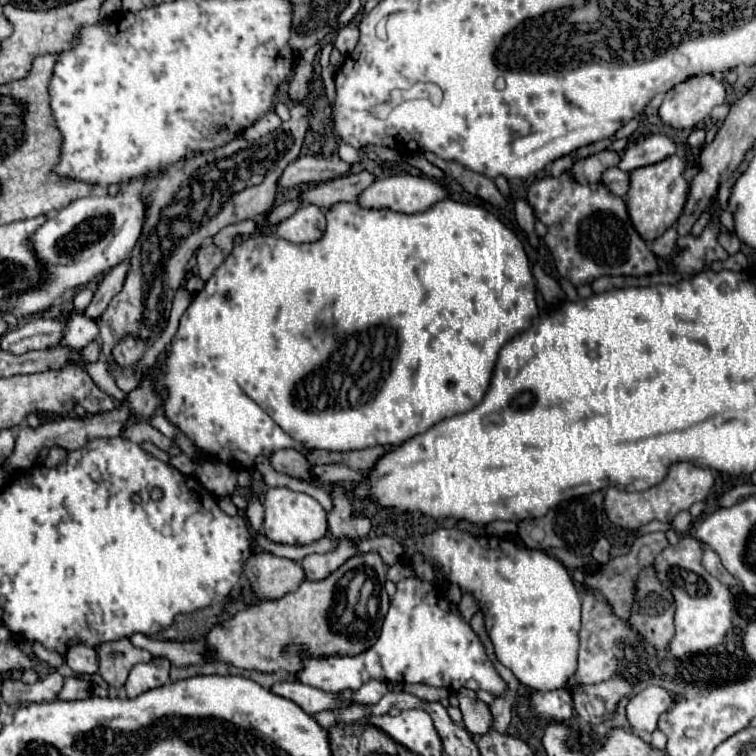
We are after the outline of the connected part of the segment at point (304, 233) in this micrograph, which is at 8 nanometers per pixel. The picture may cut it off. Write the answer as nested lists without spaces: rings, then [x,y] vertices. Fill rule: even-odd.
[[[303,204],[295,210],[293,216],[279,222],[277,236],[293,244],[309,244],[321,238],[321,234],[325,232],[325,224],[325,214],[319,206]]]

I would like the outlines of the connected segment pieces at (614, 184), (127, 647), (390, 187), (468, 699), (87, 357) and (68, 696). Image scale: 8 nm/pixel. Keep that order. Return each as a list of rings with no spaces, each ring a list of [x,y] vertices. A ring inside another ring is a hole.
[[[609,168],[601,176],[601,184],[605,184],[617,196],[625,196],[627,190],[629,190],[629,174],[621,172],[619,168]]]
[[[127,638],[111,642],[111,644],[103,644],[99,650],[99,674],[103,676],[103,680],[109,686],[121,688],[131,672],[131,668],[139,662],[151,662],[151,654],[147,650],[139,650],[135,648]]]
[[[401,174],[381,178],[367,186],[359,194],[357,204],[373,210],[389,208],[403,214],[415,214],[427,210],[441,198],[445,198],[445,190],[439,184],[421,176]]]
[[[459,688],[455,692],[457,700],[459,700],[459,708],[463,712],[463,724],[465,728],[477,736],[477,734],[485,734],[491,730],[491,712],[487,708],[485,702],[481,702],[477,698],[477,694],[469,688]]]
[[[91,342],[89,346],[85,346],[85,348],[81,350],[81,360],[83,360],[83,362],[97,362],[99,354],[101,354],[99,344],[97,344],[97,342]]]
[[[79,676],[79,678],[65,678],[65,686],[57,698],[59,700],[83,700],[91,696],[107,696],[107,690],[95,684],[93,680],[85,680]]]

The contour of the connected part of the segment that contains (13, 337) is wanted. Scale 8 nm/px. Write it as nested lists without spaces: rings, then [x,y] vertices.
[[[71,316],[67,318],[37,318],[21,328],[7,332],[1,338],[1,350],[11,354],[25,354],[31,350],[41,350],[49,346],[57,346],[63,340],[65,326]]]

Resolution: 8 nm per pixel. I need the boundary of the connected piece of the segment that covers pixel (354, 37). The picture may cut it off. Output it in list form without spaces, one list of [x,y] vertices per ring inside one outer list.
[[[347,24],[345,28],[339,30],[337,40],[335,40],[335,48],[341,52],[341,56],[347,56],[357,46],[357,40],[359,40],[359,28],[355,24]]]

